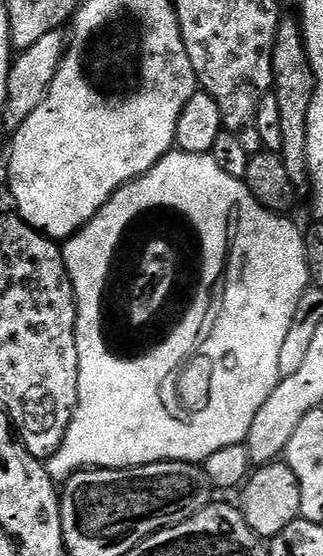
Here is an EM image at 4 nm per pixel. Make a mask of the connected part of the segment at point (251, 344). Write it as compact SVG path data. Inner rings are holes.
M173 149L164 159L157 161L157 165L153 165L153 169L149 169L149 173L145 173L140 179L134 179L131 183L126 183L120 191L113 193L111 200L107 202L78 233L71 236L70 239L62 244L63 260L67 266L69 277L73 281L75 300L77 301L77 313L79 314L77 317L79 400L75 406L75 412L71 418L69 429L65 433L65 441L61 445L61 449L57 449L57 453L53 453L53 457L46 460L47 472L50 473L52 479L56 481L66 481L73 472L82 471L89 467L140 467L141 465L149 465L150 463L198 463L202 465L211 454L217 453L217 449L225 449L225 445L237 445L246 440L249 429L253 425L253 417L257 417L257 409L261 409L261 405L265 405L265 401L269 401L269 393L273 393L273 389L279 384L280 377L279 370L277 369L277 360L281 354L281 345L285 342L285 336L289 334L289 329L293 325L293 317L297 313L297 305L299 304L301 294L298 273L295 271L287 271L287 223L283 219L286 218L284 218L282 214L266 211L254 197L248 195L247 184L241 179L229 177L229 173L225 173L225 169L221 169L221 165L217 165L217 161L213 161L210 155L185 153L184 151ZM186 251L191 255L195 255L199 251L199 280L196 281L195 292L192 293L191 300L188 301L187 308L183 311L183 254L185 254ZM123 275L127 275L127 279L131 279L131 283L127 283L127 287L131 287L131 293L139 291L139 323L127 323L127 331L131 331L131 335L127 335L127 347L128 349L139 351L139 343L143 343L143 339L152 339L153 345L155 345L155 351L151 351L151 355L143 355L143 359L135 359L135 363L123 363L123 359L111 359L111 355L107 355L107 347L103 347L103 339L99 339L99 303L105 303L105 295L111 295L113 283L115 283L119 277L123 277ZM159 327L167 327L167 336L165 336L164 339L163 331Z

